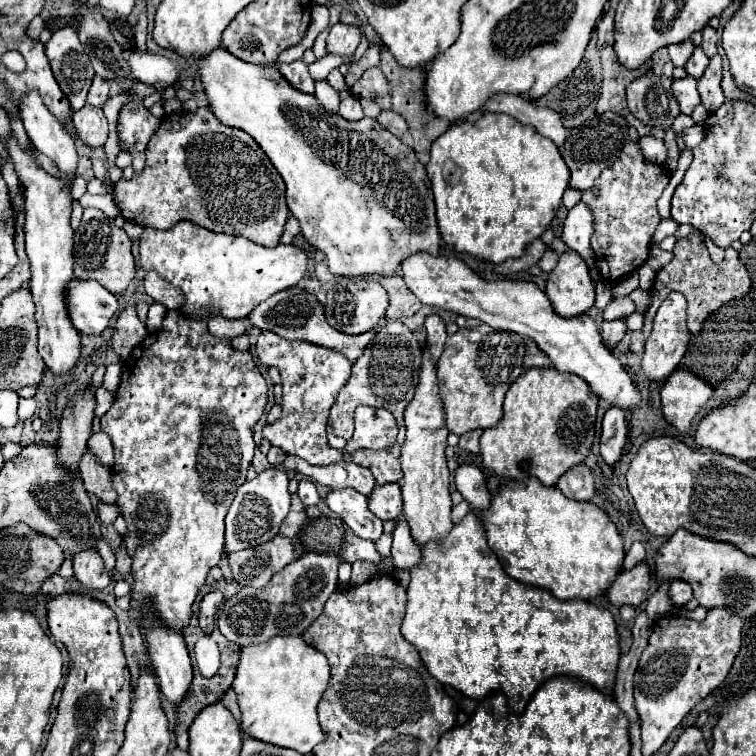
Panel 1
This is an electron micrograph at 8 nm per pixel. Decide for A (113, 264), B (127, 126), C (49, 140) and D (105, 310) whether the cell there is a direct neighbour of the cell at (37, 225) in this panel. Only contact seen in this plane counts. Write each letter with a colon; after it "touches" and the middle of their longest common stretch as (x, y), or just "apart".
A: touches (72, 255)
B: apart
C: touches (63, 180)
D: touches (67, 310)

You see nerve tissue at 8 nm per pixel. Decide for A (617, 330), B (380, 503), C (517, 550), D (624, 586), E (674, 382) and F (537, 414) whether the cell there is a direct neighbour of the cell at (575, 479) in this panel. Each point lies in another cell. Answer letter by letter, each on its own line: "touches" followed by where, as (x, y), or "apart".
A: apart
B: apart
C: touches (570, 497)
D: apart
E: apart
F: touches (567, 470)

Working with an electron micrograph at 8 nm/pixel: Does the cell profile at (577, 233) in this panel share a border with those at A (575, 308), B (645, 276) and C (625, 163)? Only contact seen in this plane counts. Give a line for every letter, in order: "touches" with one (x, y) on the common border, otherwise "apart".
A: touches (581, 257)
B: apart
C: touches (593, 231)

